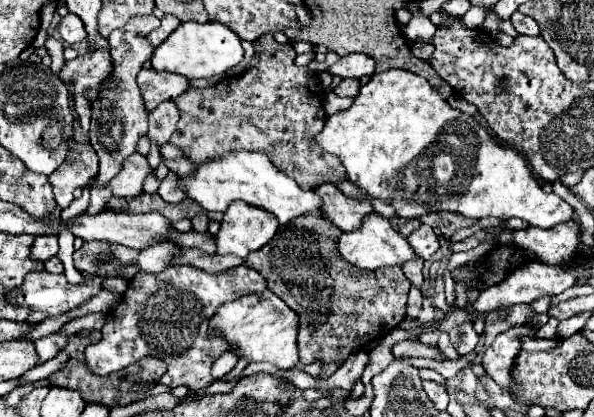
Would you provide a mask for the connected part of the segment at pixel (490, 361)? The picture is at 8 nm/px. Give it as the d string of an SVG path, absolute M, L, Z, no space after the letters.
M550 317L548 322L538 331L530 326L512 326L508 332L498 334L496 340L484 350L482 366L486 374L498 382L502 388L512 386L512 366L516 354L522 350L522 337L555 338L559 320Z

